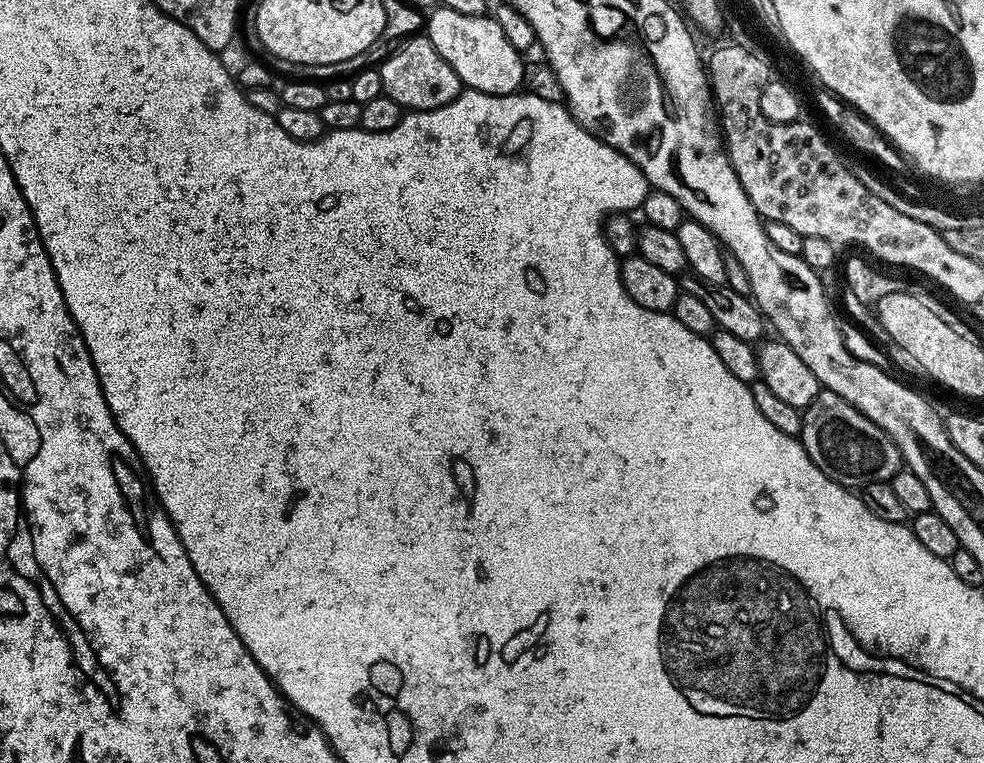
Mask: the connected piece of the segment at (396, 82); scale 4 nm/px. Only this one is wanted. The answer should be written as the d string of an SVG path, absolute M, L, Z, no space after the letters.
M427 35L407 37L403 43L393 48L396 49L385 60L383 57L378 67L384 87L383 95L394 98L394 102L398 102L401 108L408 112L425 112L446 106L460 96L462 85L458 74L454 74L454 66L450 66L450 62L446 62L446 58L434 50Z

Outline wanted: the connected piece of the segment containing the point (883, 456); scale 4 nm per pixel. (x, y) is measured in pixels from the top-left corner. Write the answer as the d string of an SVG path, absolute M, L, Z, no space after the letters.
M822 390L816 395L814 402L810 402L810 406L803 409L802 430L798 439L804 445L806 454L812 459L814 466L818 466L818 470L822 470L822 474L826 474L844 488L860 490L870 482L891 481L892 475L899 472L902 467L900 451L895 442L881 428L874 426L874 422L870 422L870 418L866 418L866 414L862 414L854 406L850 406L850 402L846 402L846 398L827 390Z

